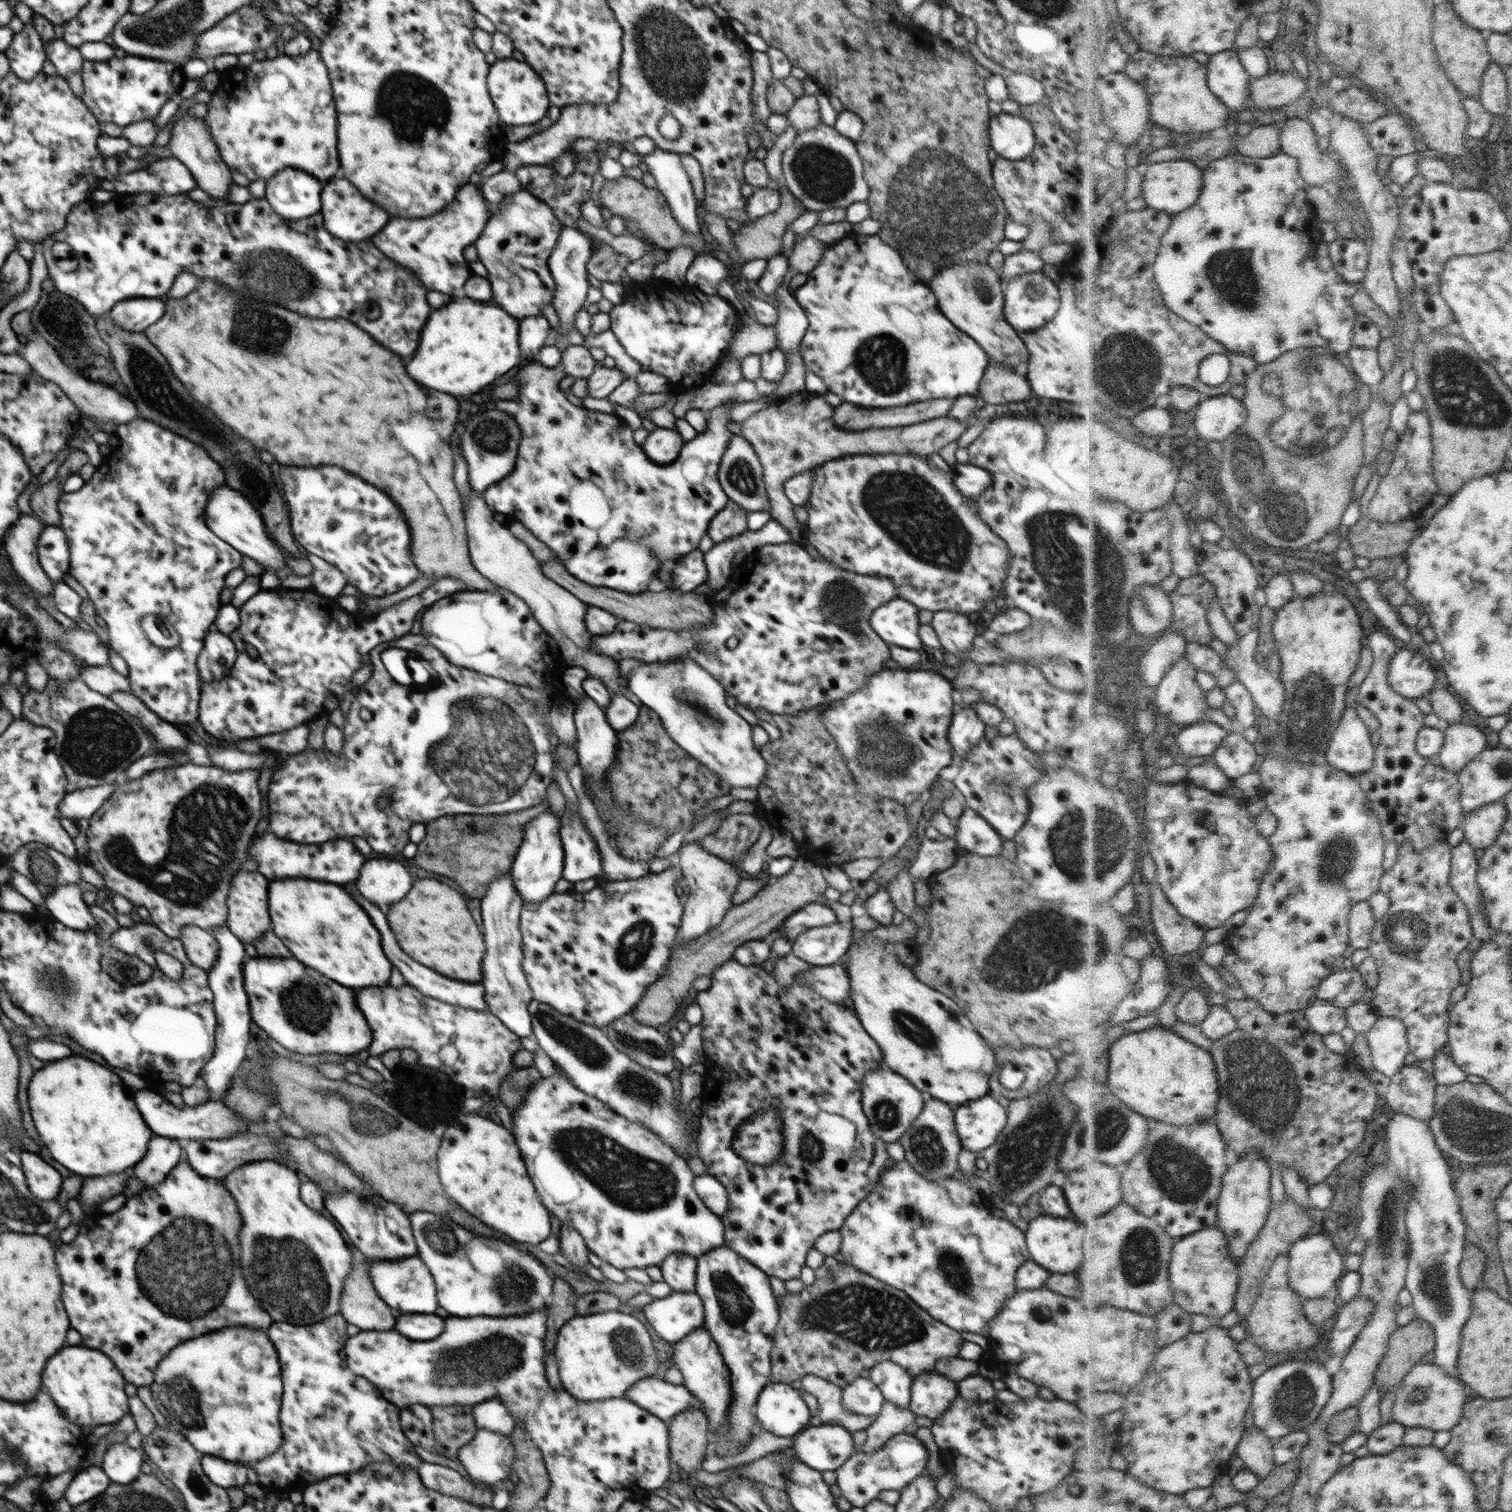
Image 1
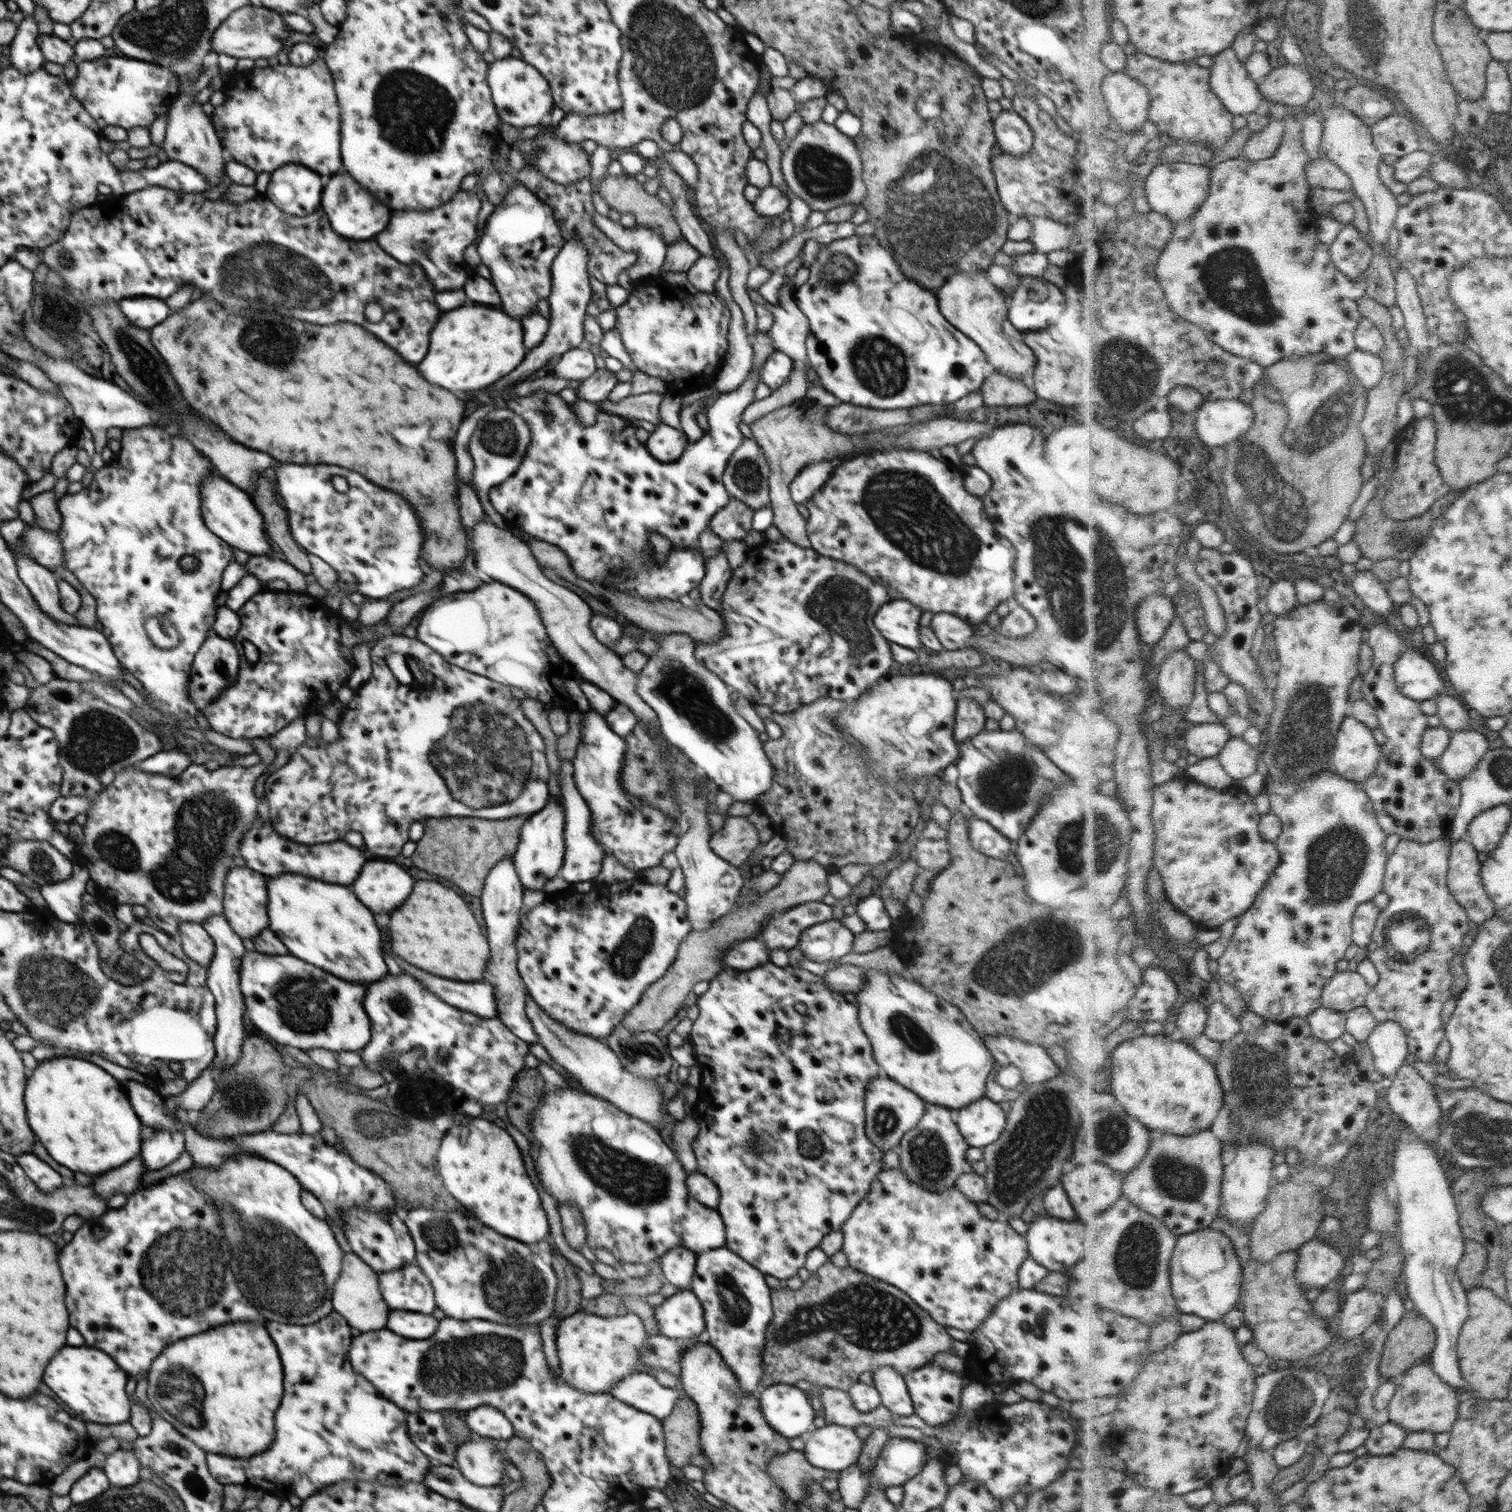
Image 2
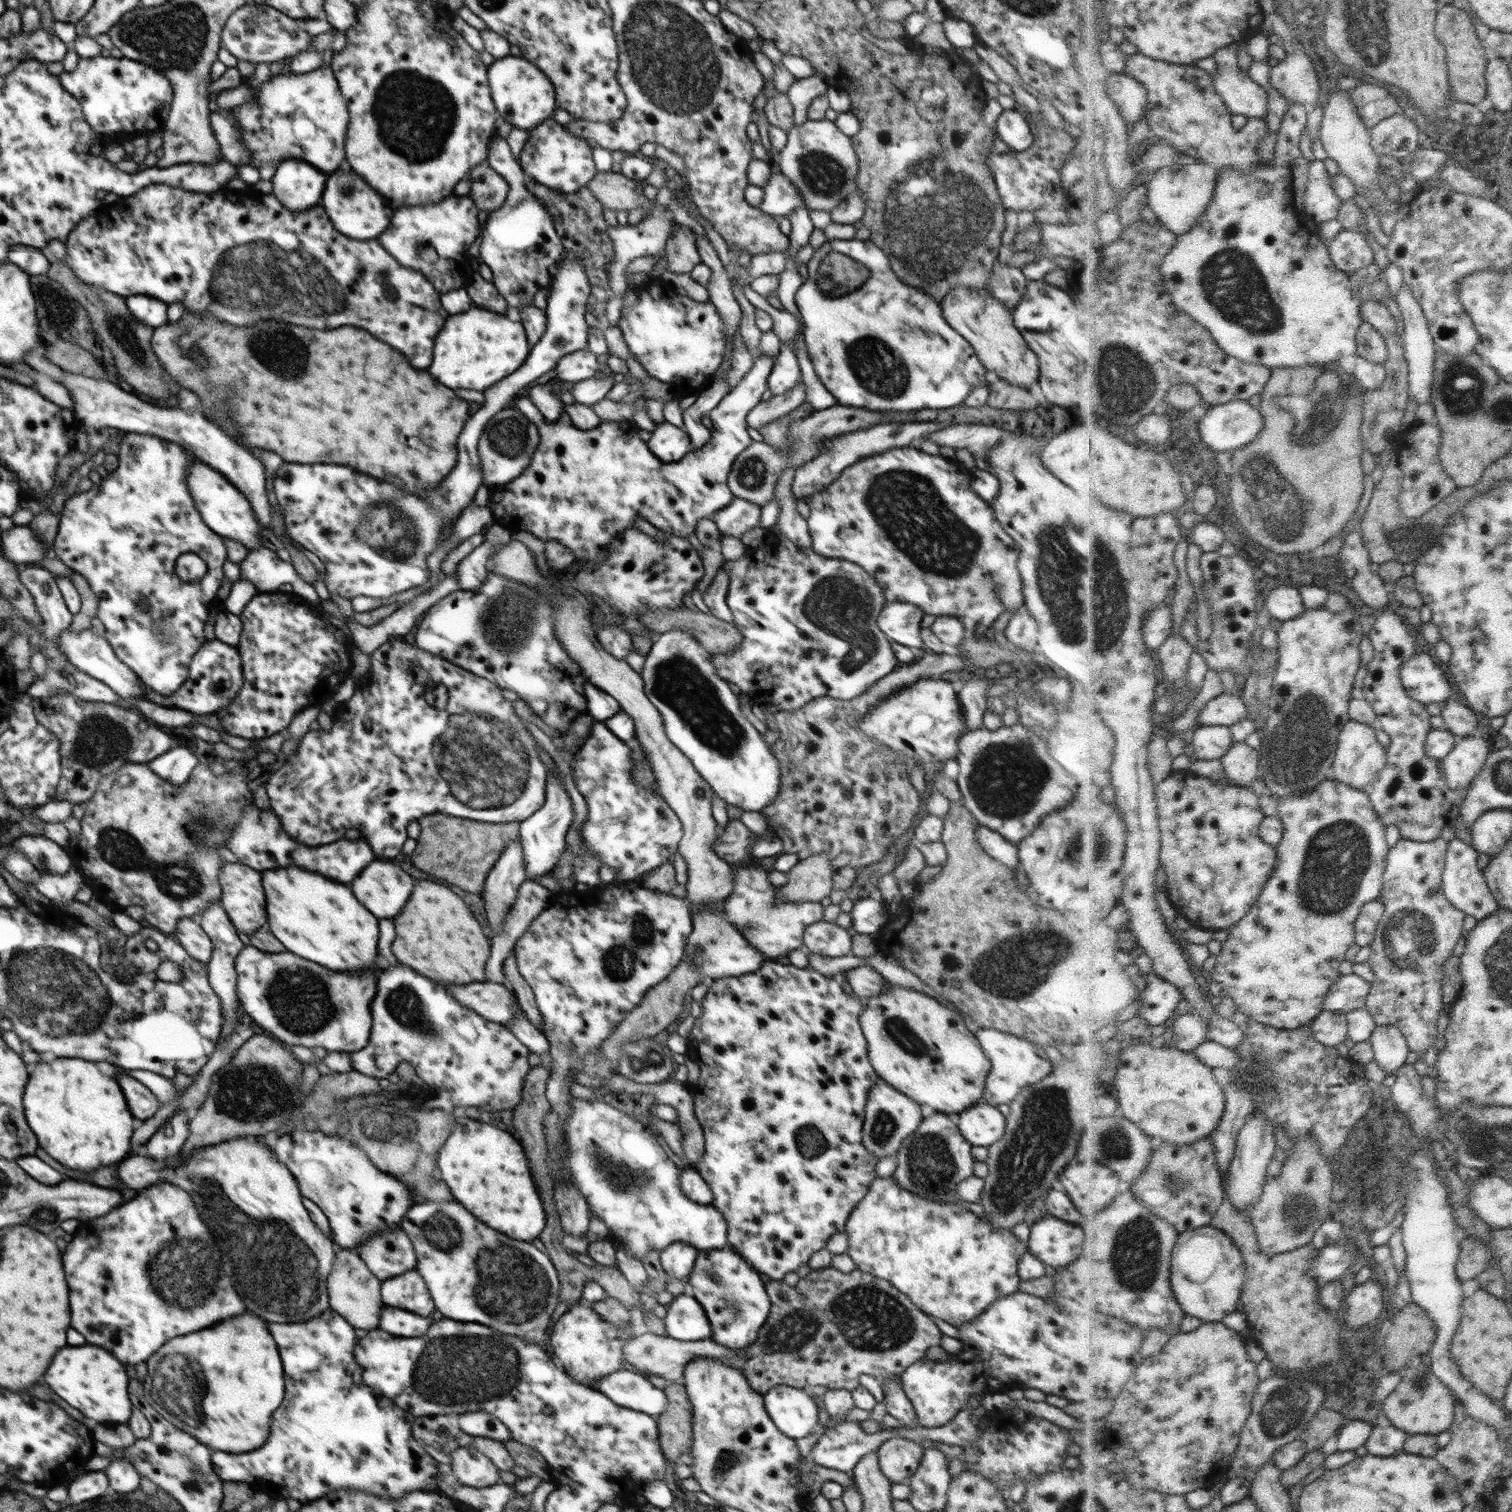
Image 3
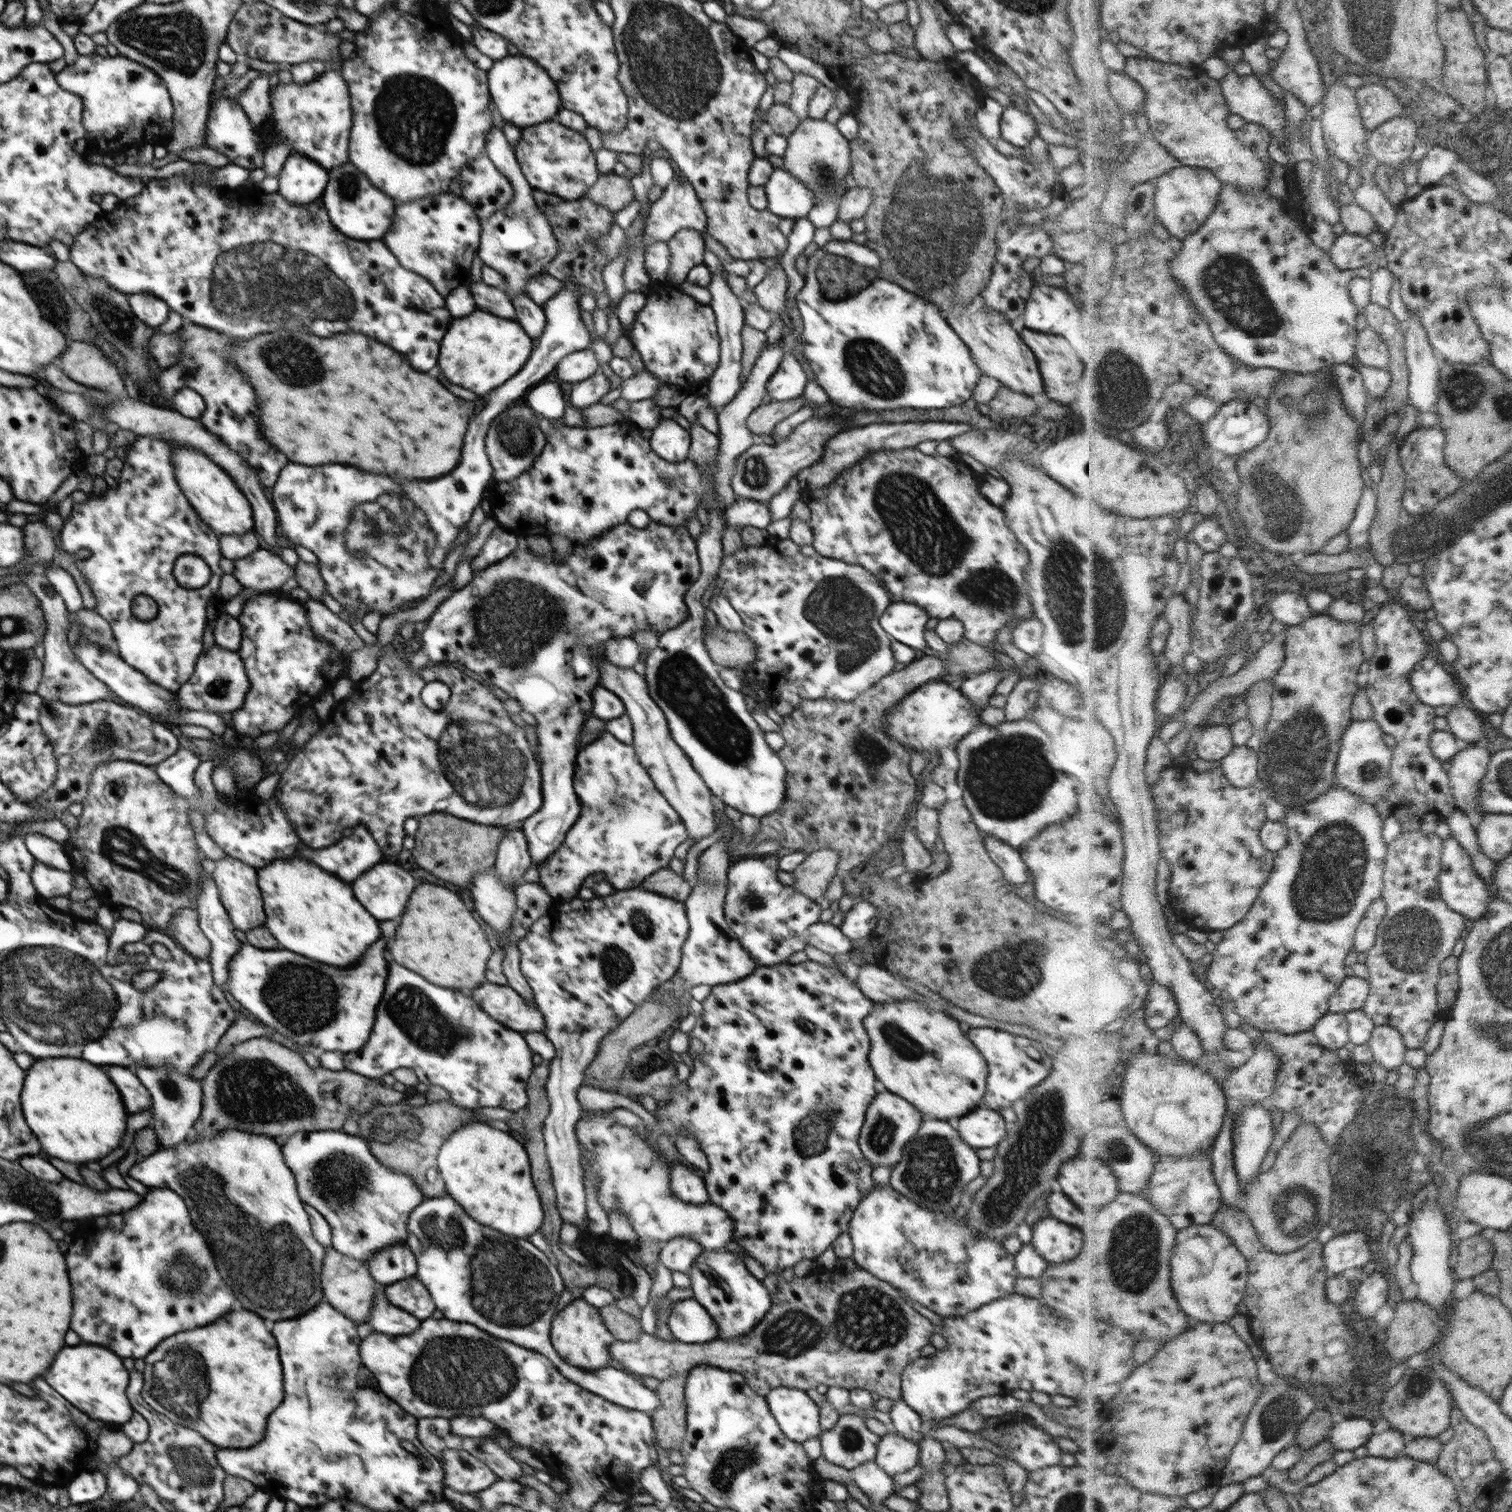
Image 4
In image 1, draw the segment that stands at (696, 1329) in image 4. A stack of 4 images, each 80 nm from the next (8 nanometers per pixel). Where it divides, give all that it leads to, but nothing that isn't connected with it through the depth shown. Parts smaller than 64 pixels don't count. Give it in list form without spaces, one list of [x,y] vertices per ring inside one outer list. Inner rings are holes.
[[[673,1291],[668,1296],[653,1299],[650,1304],[643,1307],[648,1322],[654,1327],[658,1336],[670,1344],[674,1344],[703,1326],[704,1309],[702,1299],[696,1292]]]

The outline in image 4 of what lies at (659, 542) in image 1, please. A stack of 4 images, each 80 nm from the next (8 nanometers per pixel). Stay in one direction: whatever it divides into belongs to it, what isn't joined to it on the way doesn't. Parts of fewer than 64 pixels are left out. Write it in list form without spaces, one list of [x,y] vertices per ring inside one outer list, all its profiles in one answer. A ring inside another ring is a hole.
[[[781,342],[776,343],[775,345],[766,345],[760,356],[756,359],[754,363],[754,368],[750,373],[749,378],[746,379],[746,382],[741,385],[741,388],[735,395],[735,397],[725,406],[722,406],[721,409],[718,409],[719,415],[719,425],[720,432],[718,435],[719,438],[719,449],[716,455],[717,464],[715,464],[715,472],[713,472],[713,479],[715,482],[713,484],[707,484],[705,482],[705,478],[703,478],[703,474],[699,471],[699,468],[690,459],[686,459],[684,461],[664,461],[663,458],[660,458],[652,449],[651,444],[649,443],[649,439],[644,438],[642,436],[642,429],[636,426],[636,424],[632,423],[630,419],[620,420],[616,423],[610,423],[604,426],[596,426],[592,427],[574,427],[574,426],[566,426],[565,424],[560,424],[556,420],[551,420],[548,418],[544,418],[537,414],[537,419],[542,429],[542,432],[545,434],[547,445],[544,447],[544,450],[537,456],[537,459],[532,463],[532,466],[523,472],[520,476],[517,476],[515,479],[511,481],[502,481],[498,482],[494,485],[492,489],[491,503],[493,510],[491,511],[491,516],[493,516],[500,527],[503,528],[506,533],[515,534],[516,537],[523,539],[525,537],[529,537],[532,535],[545,536],[549,537],[552,534],[564,534],[564,536],[568,536],[572,542],[576,542],[576,544],[588,544],[594,536],[602,536],[602,532],[604,530],[608,530],[608,528],[616,528],[616,526],[620,526],[620,523],[627,523],[629,514],[634,510],[643,510],[648,514],[650,520],[654,522],[658,522],[658,524],[666,524],[666,526],[672,526],[672,528],[687,528],[690,522],[690,519],[694,519],[696,517],[697,507],[699,503],[704,503],[706,509],[711,511],[716,504],[724,504],[726,506],[734,505],[734,502],[737,500],[737,496],[733,491],[731,480],[733,474],[735,473],[735,462],[736,459],[750,448],[750,446],[754,443],[754,438],[751,432],[747,427],[747,418],[750,416],[750,413],[761,404],[762,398],[767,395],[767,385],[768,379],[778,370],[780,362],[785,355],[785,350],[781,345]]]

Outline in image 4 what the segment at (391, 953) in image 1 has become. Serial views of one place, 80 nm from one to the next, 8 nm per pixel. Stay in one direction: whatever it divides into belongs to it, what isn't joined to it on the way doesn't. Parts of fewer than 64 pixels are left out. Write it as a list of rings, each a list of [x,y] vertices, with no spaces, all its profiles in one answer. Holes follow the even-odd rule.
[[[486,982],[484,986],[466,994],[478,1004],[492,1020],[500,1021],[504,1026],[516,1032],[545,1032],[547,1020],[537,1006],[528,1004],[526,999],[510,986],[499,986]]]

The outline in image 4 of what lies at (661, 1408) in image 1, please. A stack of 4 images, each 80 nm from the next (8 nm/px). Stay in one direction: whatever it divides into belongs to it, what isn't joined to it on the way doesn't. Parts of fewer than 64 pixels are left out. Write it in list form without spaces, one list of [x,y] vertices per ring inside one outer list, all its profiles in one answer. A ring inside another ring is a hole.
[[[444,1194],[440,1198],[430,1198],[430,1200],[424,1198],[410,1213],[407,1220],[407,1233],[409,1234],[406,1240],[407,1246],[412,1250],[417,1262],[415,1277],[426,1286],[436,1308],[442,1310],[448,1320],[455,1323],[472,1324],[496,1338],[502,1338],[502,1340],[506,1338],[508,1342],[514,1342],[518,1346],[539,1352],[554,1363],[564,1378],[621,1407],[649,1414],[658,1408],[657,1394],[642,1383],[642,1378],[615,1367],[615,1365],[595,1371],[585,1371],[568,1364],[556,1352],[550,1338],[551,1322],[555,1317],[554,1314],[556,1314],[565,1284],[553,1260],[546,1257],[528,1239],[512,1238],[512,1236],[506,1236],[502,1232],[496,1232],[492,1228],[478,1224],[448,1194]]]

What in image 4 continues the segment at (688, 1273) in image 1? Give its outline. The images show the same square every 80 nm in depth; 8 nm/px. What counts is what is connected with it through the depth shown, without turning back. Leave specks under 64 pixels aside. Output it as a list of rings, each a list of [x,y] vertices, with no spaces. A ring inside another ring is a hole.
[[[677,1236],[660,1246],[659,1260],[671,1271],[688,1273],[703,1249],[694,1239]]]

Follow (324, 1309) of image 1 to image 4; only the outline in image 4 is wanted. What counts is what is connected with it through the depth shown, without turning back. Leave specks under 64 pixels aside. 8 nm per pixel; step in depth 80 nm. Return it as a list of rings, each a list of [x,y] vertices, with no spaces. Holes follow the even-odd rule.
[[[225,1130],[211,1139],[186,1138],[175,1147],[160,1149],[136,1161],[128,1174],[148,1188],[168,1188],[183,1197],[190,1220],[202,1232],[203,1240],[210,1244],[218,1272],[244,1308],[262,1318],[286,1320],[303,1315],[319,1302],[326,1301],[320,1273],[329,1250],[314,1238],[305,1203],[298,1196],[294,1173],[285,1163],[281,1146],[273,1137]]]

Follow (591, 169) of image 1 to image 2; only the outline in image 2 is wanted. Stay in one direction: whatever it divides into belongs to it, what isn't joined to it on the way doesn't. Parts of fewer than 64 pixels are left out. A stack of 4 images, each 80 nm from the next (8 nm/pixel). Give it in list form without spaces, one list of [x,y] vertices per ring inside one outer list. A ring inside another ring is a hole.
[[[525,167],[520,173],[516,173],[516,178],[533,192],[542,203],[548,204],[552,209],[556,219],[560,234],[564,240],[581,240],[586,247],[588,255],[587,271],[589,276],[596,278],[602,284],[617,284],[617,276],[626,267],[637,261],[637,255],[624,252],[617,244],[614,244],[595,223],[596,209],[592,203],[592,183],[590,178],[577,180],[572,184],[556,184],[542,176],[537,170]]]

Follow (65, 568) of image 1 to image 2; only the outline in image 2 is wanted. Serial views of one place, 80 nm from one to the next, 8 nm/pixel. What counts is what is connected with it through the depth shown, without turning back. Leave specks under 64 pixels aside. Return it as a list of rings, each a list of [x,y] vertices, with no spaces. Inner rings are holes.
[[[37,526],[28,528],[28,532],[24,532],[19,550],[29,554],[36,563],[48,568],[58,582],[62,580],[57,573],[57,568],[66,566],[66,561],[64,561],[62,541],[58,533]]]

